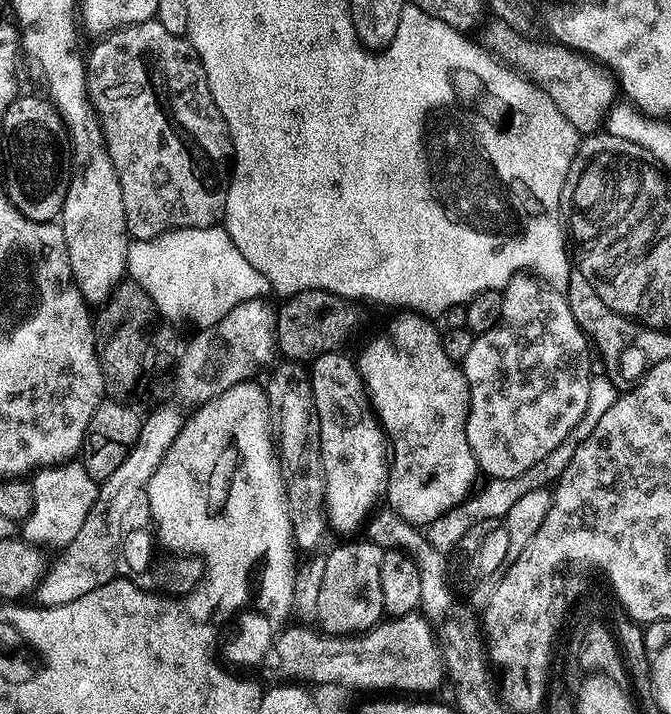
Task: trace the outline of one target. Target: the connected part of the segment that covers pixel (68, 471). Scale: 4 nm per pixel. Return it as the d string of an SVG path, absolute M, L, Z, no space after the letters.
M65 462L39 469L31 477L30 483L34 504L32 513L22 521L23 539L29 544L50 544L56 550L63 549L64 545L74 542L78 530L82 530L82 522L86 522L86 514L90 514L96 501L98 482L86 474L83 463Z

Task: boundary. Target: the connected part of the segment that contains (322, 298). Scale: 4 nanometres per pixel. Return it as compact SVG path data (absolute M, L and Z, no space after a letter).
M306 290L287 297L281 304L284 305L276 308L276 346L288 362L311 362L327 352L341 351L356 328L355 307L343 296Z

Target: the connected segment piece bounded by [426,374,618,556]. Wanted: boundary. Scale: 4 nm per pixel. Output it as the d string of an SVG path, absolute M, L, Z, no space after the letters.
M593 375L590 382L590 402L587 404L586 414L579 420L579 424L574 431L557 448L552 450L545 459L530 466L529 470L526 470L526 473L514 479L490 478L486 482L488 484L480 492L479 490L475 491L458 507L452 507L446 514L435 519L430 525L427 525L426 535L432 546L447 556L451 555L453 553L452 550L463 540L464 536L477 522L484 520L496 520L492 522L501 521L507 516L514 503L518 502L523 495L530 493L532 490L548 488L550 485L556 483L562 473L565 472L566 466L570 464L570 459L576 453L576 448L594 432L595 427L598 426L599 419L610 410L616 401L617 395L618 387L607 375Z

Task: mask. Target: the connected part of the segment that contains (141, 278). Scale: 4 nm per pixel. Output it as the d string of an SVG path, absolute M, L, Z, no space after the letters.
M223 226L176 228L157 240L132 240L127 275L150 294L156 309L169 321L190 318L204 328L217 324L239 304L259 301L270 292L266 278L242 258Z

